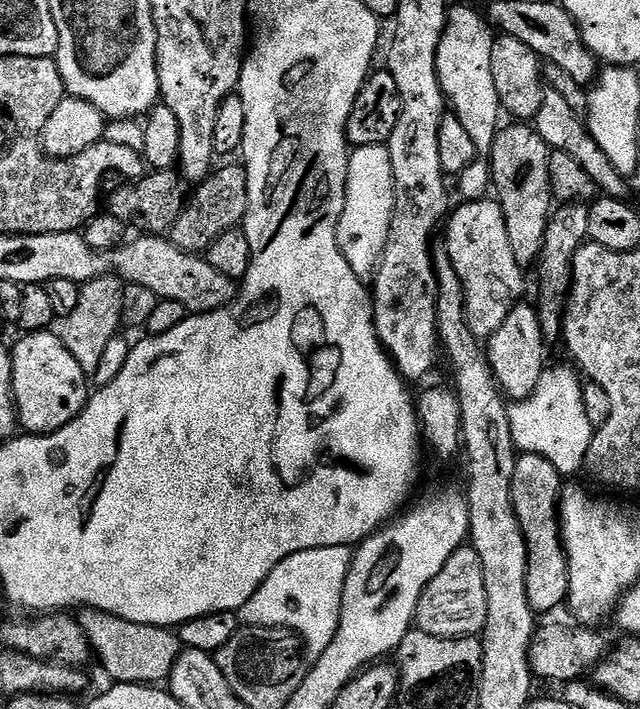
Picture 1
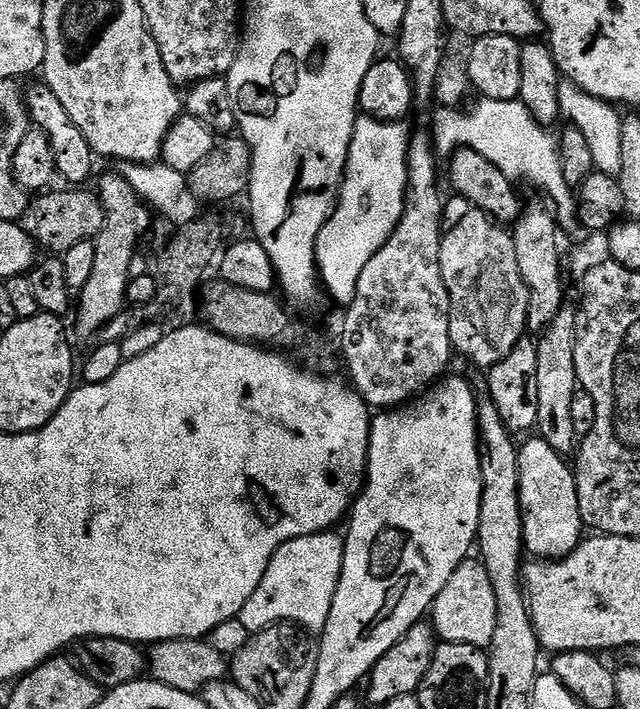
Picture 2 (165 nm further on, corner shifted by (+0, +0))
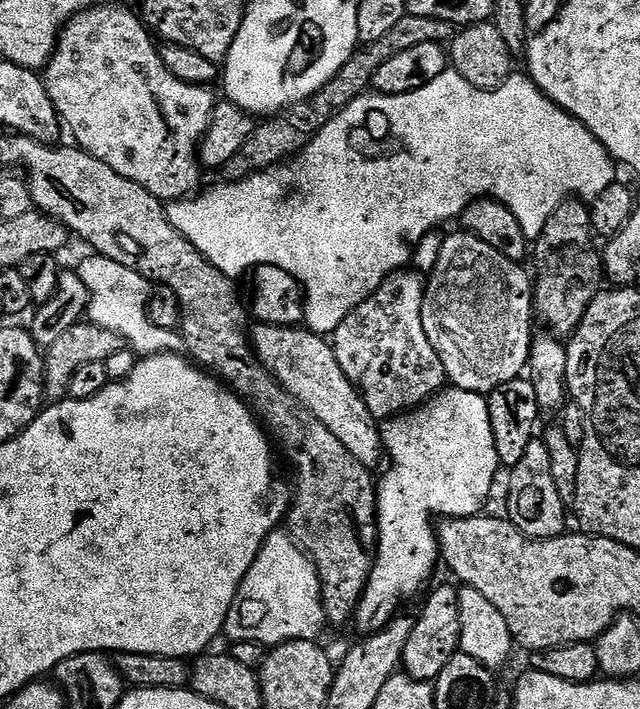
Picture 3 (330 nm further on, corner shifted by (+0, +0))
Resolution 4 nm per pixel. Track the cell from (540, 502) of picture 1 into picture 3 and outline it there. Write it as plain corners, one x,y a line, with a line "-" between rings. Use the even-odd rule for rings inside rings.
534,438
518,464
510,468
508,476
508,512
507,519
511,520
524,536
532,540
549,540
555,536
565,535
564,512
566,506
558,496
554,486
553,471
550,466
550,451
544,445
543,439

